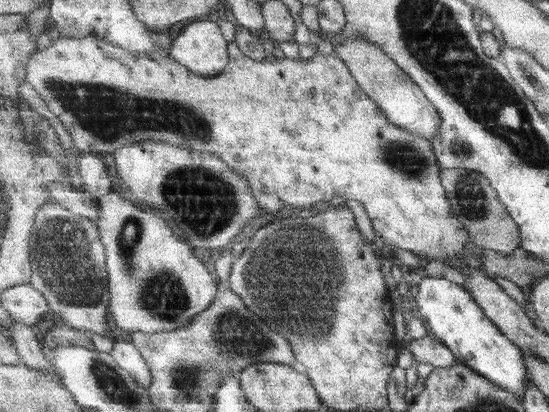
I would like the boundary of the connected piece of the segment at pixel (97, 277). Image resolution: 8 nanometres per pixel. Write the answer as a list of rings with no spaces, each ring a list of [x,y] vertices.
[[[49,200],[37,214],[30,248],[33,266],[30,283],[42,291],[51,310],[73,329],[113,338],[117,332],[109,312],[107,254],[97,223],[68,210],[58,201]]]

